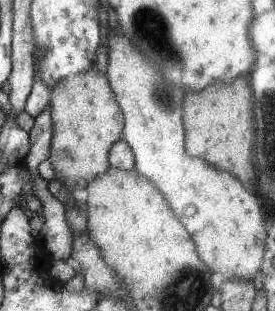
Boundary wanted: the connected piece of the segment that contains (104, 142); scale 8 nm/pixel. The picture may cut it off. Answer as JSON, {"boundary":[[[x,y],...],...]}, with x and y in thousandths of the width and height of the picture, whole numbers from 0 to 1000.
{"boundary":[[[342,219],[211,254],[178,299],[178,350],[189,447],[167,508],[193,540],[193,569],[240,608],[298,608],[393,543],[393,486],[440,447],[447,370],[378,235]]]}

